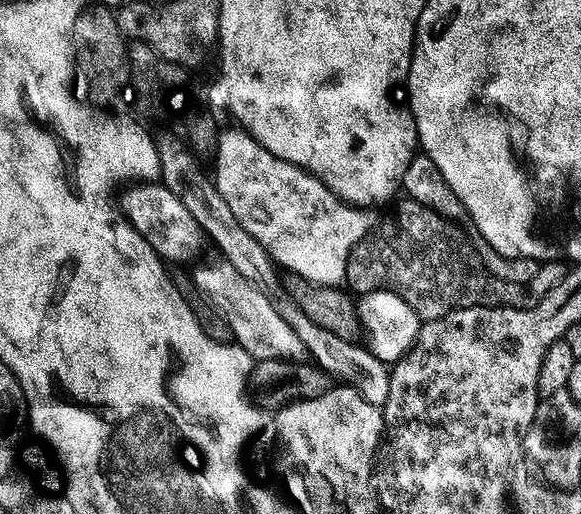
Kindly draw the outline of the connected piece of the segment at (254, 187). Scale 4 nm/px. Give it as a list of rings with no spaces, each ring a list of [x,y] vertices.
[[[233,130],[218,135],[218,160],[212,170],[214,185],[220,197],[224,197],[228,203],[228,209],[232,209],[232,217],[236,217],[236,221],[240,221],[240,225],[244,225],[244,229],[248,229],[248,233],[252,233],[252,237],[264,245],[279,268],[287,267],[285,270],[289,274],[299,275],[301,279],[320,285],[332,287],[341,284],[346,278],[346,262],[352,249],[376,226],[375,212],[342,202],[315,175],[268,153],[268,149],[259,145],[248,132]]]

